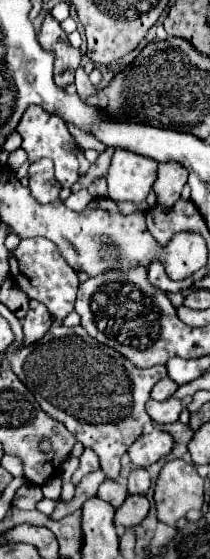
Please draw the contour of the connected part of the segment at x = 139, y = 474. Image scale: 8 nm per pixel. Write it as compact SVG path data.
M133 469L129 473L129 483L127 483L127 489L129 493L139 493L139 495L145 495L147 489L149 489L149 473L145 469Z

